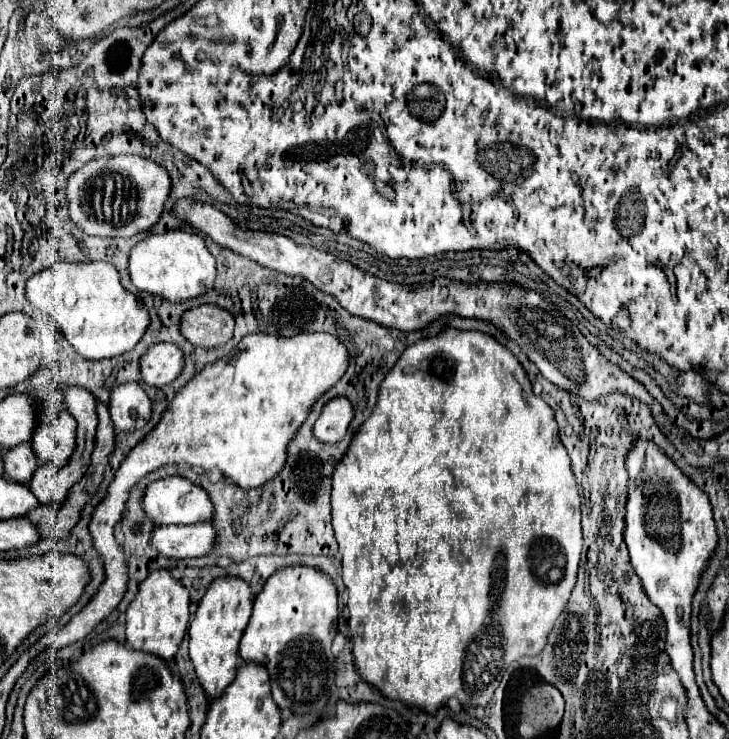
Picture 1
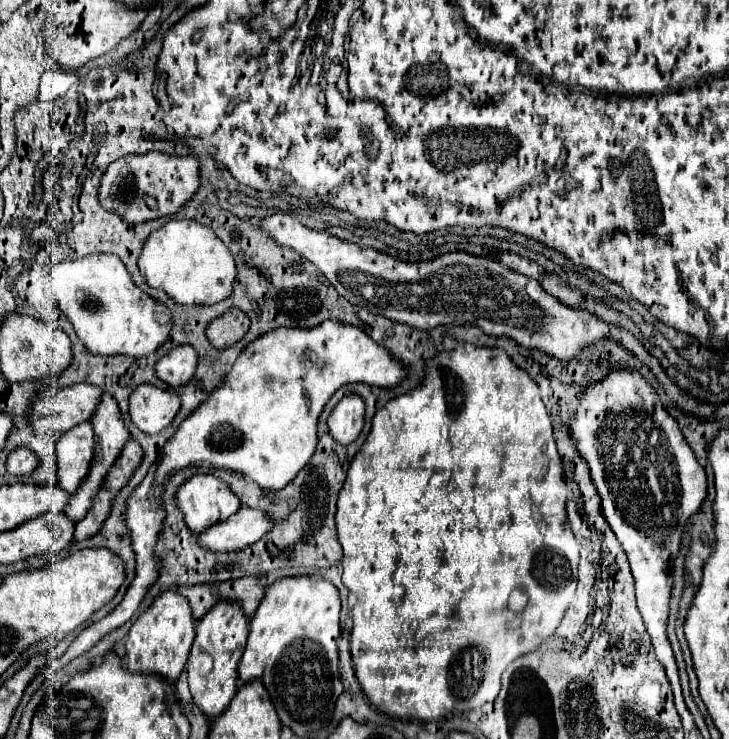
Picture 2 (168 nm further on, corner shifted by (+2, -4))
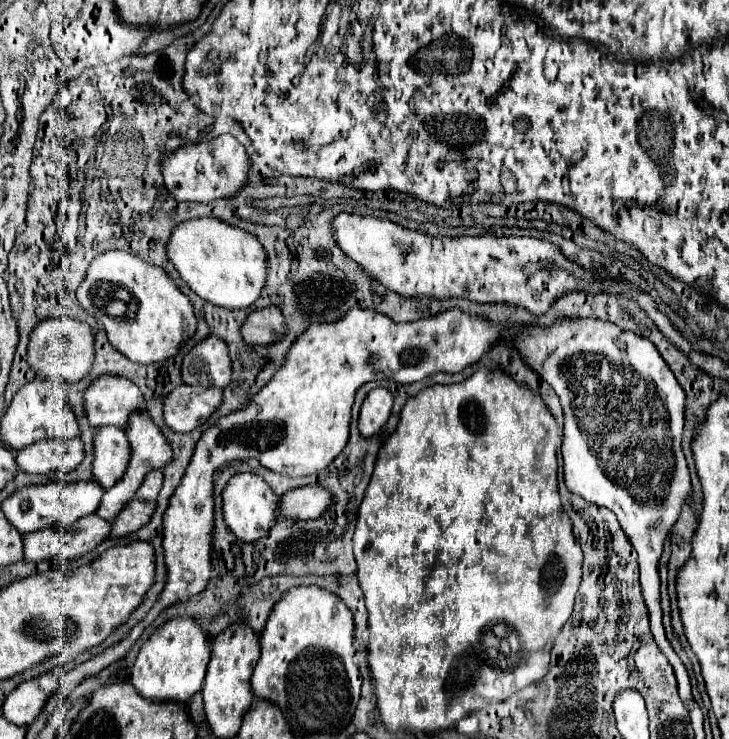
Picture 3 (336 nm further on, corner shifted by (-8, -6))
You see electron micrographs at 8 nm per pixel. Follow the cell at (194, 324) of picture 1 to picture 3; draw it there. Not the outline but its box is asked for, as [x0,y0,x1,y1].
[242,307,286,345]

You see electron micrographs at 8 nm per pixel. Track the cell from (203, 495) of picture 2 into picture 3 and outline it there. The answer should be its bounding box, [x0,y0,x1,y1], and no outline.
[224,473,280,541]

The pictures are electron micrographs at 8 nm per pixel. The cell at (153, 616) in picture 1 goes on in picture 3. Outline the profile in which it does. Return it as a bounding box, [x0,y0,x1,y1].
[130,617,210,703]

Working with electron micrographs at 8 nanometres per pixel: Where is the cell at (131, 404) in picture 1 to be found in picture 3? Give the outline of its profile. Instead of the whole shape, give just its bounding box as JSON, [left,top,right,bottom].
[164,385,224,433]

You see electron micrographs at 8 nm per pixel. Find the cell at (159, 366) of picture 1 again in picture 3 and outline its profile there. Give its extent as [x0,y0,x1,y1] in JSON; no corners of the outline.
[182,337,232,387]

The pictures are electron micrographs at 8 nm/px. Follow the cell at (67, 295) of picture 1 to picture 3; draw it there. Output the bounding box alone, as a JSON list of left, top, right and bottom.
[76,249,198,363]

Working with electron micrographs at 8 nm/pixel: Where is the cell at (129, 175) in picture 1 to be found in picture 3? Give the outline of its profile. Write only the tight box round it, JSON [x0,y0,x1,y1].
[162,135,252,203]

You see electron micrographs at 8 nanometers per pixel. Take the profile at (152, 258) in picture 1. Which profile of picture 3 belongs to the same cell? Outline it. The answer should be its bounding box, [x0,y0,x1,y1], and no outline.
[168,217,266,307]

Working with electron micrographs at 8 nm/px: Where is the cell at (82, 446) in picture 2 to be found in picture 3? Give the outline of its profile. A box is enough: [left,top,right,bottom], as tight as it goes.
[94,425,130,489]

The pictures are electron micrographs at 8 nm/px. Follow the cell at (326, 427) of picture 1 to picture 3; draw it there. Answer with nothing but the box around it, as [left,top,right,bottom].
[358,387,394,439]

